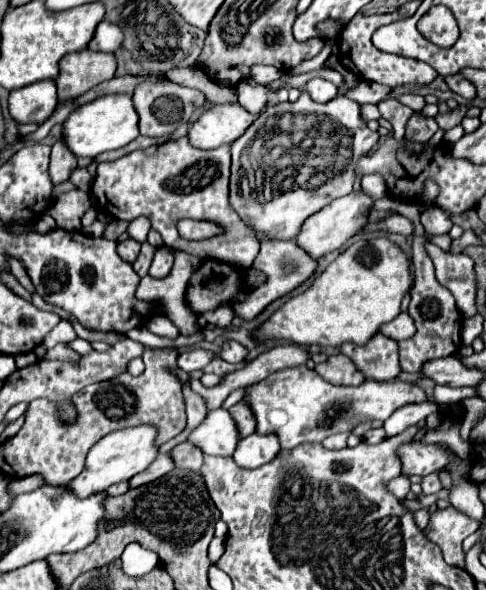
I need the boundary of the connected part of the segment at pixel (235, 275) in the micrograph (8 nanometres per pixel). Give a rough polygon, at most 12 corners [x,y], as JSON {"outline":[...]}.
{"outline":[[268,238],[248,286],[238,266],[206,258],[184,302],[194,314],[230,306],[242,320],[304,284],[318,268],[296,240]]}

